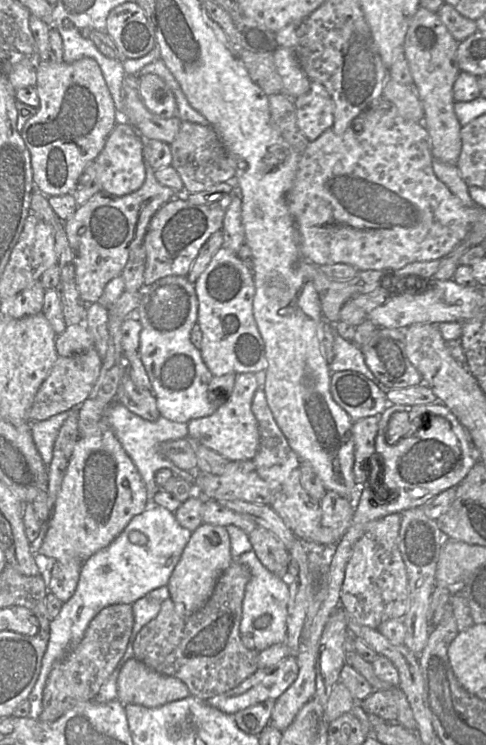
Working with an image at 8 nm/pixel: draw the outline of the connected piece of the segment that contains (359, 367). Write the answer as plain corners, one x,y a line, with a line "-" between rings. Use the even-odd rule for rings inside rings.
333,324
333,330
334,330
334,359
333,359
332,363
329,364
330,372
334,373
334,372
341,372
341,371
345,371
345,370
351,370
351,371
359,372
359,373
363,374
364,376
366,376
369,380
371,380
376,386
378,386
378,388
380,390
382,390
384,393
387,393
390,389
388,387
386,387
384,384
382,384
373,375
371,370
367,367
367,365
365,363
364,355
361,351
361,348
357,347
351,341
347,341
347,340
343,339
340,335
338,335
337,331
334,328
334,324

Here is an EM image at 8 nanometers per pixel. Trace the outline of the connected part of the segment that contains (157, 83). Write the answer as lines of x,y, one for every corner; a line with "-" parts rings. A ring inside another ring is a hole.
155,74
139,78
139,95
145,107
153,114
169,119
177,117
177,103
172,90

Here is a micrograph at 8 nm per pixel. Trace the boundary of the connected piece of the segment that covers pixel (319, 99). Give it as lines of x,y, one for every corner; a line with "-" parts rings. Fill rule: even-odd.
311,81
307,93
293,100
297,126
309,142
333,125
333,101
319,82

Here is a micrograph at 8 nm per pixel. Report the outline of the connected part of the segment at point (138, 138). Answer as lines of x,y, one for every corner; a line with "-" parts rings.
116,123
107,136
103,149
93,161
101,191
122,197
137,191
143,185
145,181
144,141
145,139
129,123

